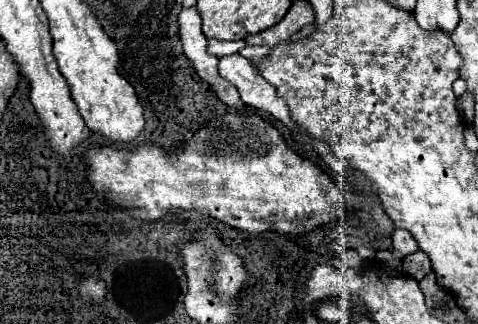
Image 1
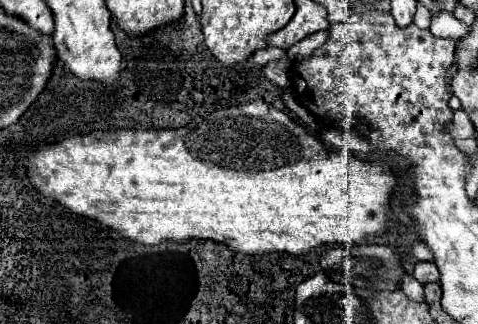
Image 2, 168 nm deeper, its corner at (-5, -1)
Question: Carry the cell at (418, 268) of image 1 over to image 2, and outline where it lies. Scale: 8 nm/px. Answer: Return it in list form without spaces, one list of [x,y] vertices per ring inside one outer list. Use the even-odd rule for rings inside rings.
[[[419,261],[417,265],[415,265],[415,273],[413,273],[413,277],[419,281],[419,283],[431,283],[431,281],[439,281],[439,269],[437,269],[437,265],[435,263],[423,263],[423,261]]]

